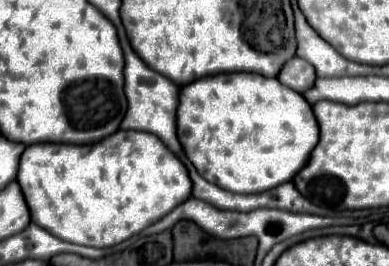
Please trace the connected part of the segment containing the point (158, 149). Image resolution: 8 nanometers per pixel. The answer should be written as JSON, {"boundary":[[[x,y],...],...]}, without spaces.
{"boundary":[[[117,130],[91,146],[31,144],[23,152],[17,182],[23,186],[33,214],[31,220],[35,224],[51,230],[51,234],[67,242],[95,248],[111,248],[123,240],[129,240],[167,216],[191,196],[191,178],[183,162],[167,146],[163,146],[155,134],[139,130]]]}

